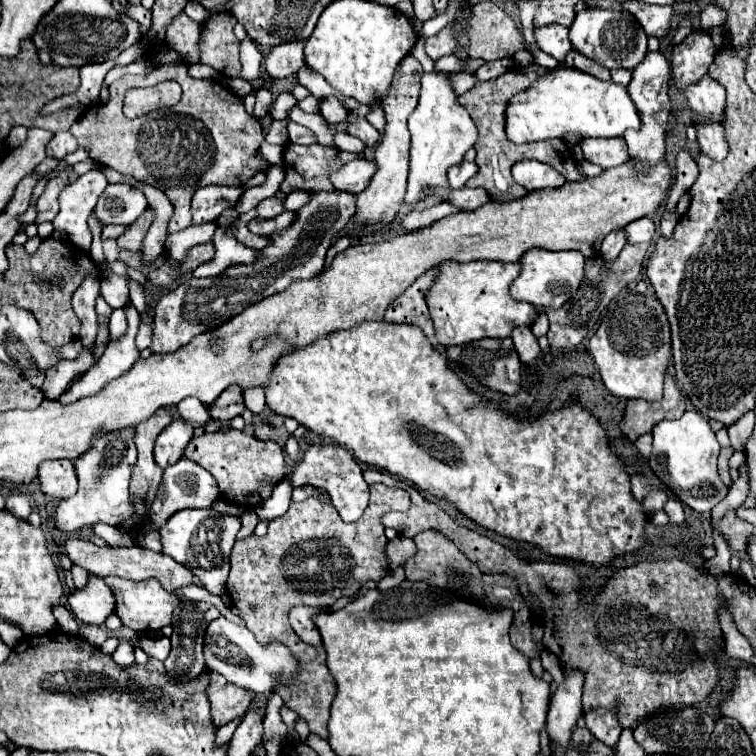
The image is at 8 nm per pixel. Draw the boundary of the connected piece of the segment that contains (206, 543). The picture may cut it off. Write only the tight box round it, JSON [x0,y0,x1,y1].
[159,509,241,595]

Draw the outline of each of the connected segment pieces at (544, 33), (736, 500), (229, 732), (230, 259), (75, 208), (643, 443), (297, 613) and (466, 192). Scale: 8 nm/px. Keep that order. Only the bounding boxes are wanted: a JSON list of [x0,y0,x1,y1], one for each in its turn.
[[535,25,571,61],[711,463,747,521],[216,713,245,745],[191,227,261,279],[53,169,107,251],[635,433,652,459],[289,605,321,647],[447,187,491,211]]

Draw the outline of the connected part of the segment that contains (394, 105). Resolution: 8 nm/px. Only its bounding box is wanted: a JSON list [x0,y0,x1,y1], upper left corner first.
[357,55,423,225]

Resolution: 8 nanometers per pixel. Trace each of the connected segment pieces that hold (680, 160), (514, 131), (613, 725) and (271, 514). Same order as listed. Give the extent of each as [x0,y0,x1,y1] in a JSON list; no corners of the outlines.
[[665,147,697,213],[507,69,641,143],[585,709,621,747],[255,481,295,521]]

